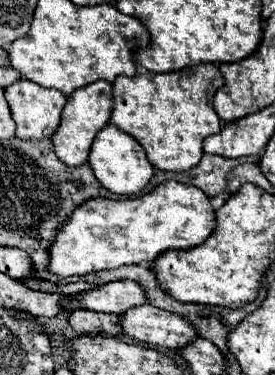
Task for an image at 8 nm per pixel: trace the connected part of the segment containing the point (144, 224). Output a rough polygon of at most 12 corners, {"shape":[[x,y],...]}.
{"shape":[[162,182],[78,206],[60,278],[154,262],[216,228],[202,190]]}

